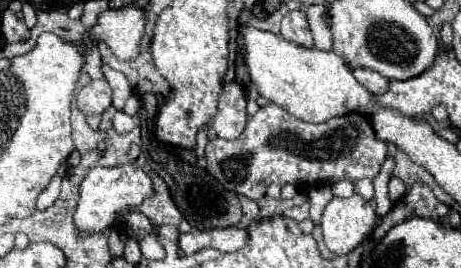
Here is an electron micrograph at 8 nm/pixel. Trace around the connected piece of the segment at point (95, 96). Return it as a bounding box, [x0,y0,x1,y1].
[77,80,111,114]

